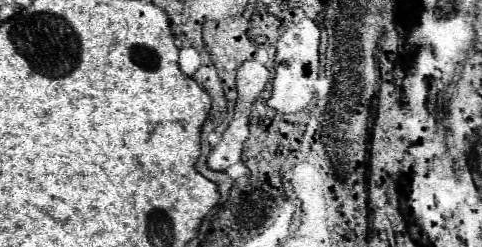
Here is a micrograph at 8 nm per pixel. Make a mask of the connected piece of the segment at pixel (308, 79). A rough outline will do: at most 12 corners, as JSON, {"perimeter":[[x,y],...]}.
{"perimeter":[[304,18],[276,42],[266,104],[306,108],[318,78],[320,28]]}

